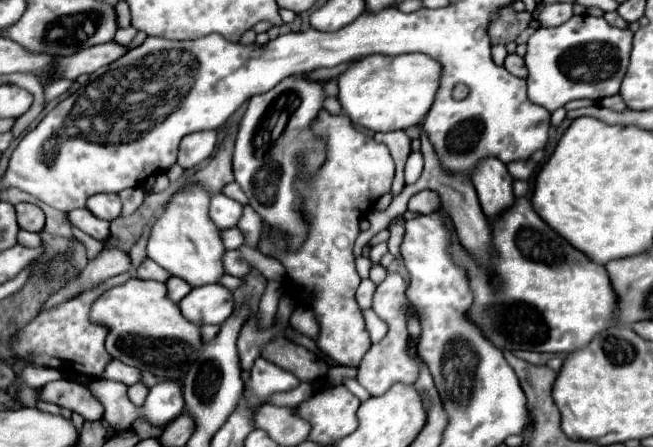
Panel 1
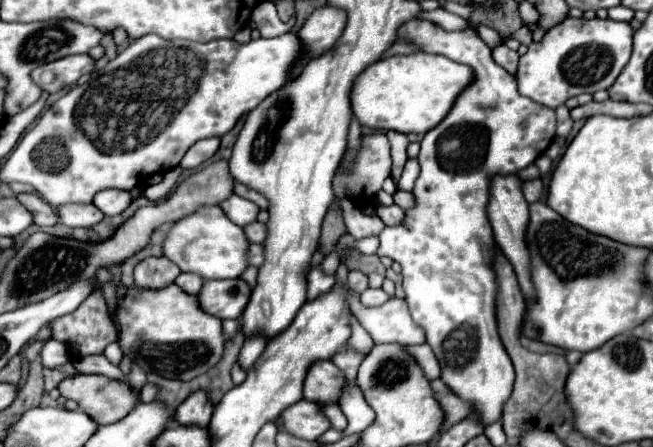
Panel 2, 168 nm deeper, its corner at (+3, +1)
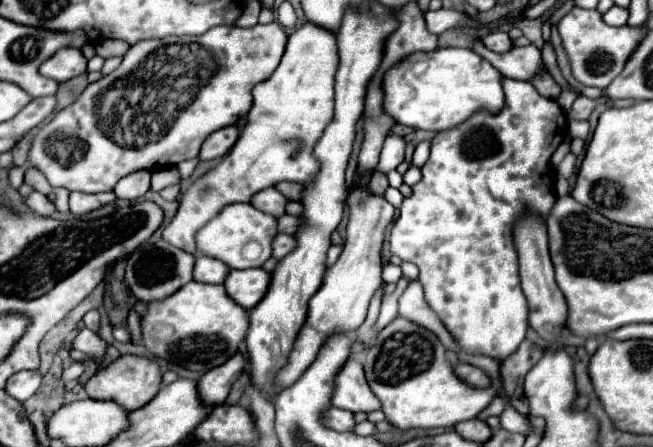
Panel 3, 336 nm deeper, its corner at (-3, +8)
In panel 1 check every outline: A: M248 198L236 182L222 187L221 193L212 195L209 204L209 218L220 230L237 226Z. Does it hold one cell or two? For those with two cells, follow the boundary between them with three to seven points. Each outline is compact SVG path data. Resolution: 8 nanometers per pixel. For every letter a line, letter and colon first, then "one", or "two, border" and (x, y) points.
A: two, border (221, 194), (232, 198), (243, 205)

